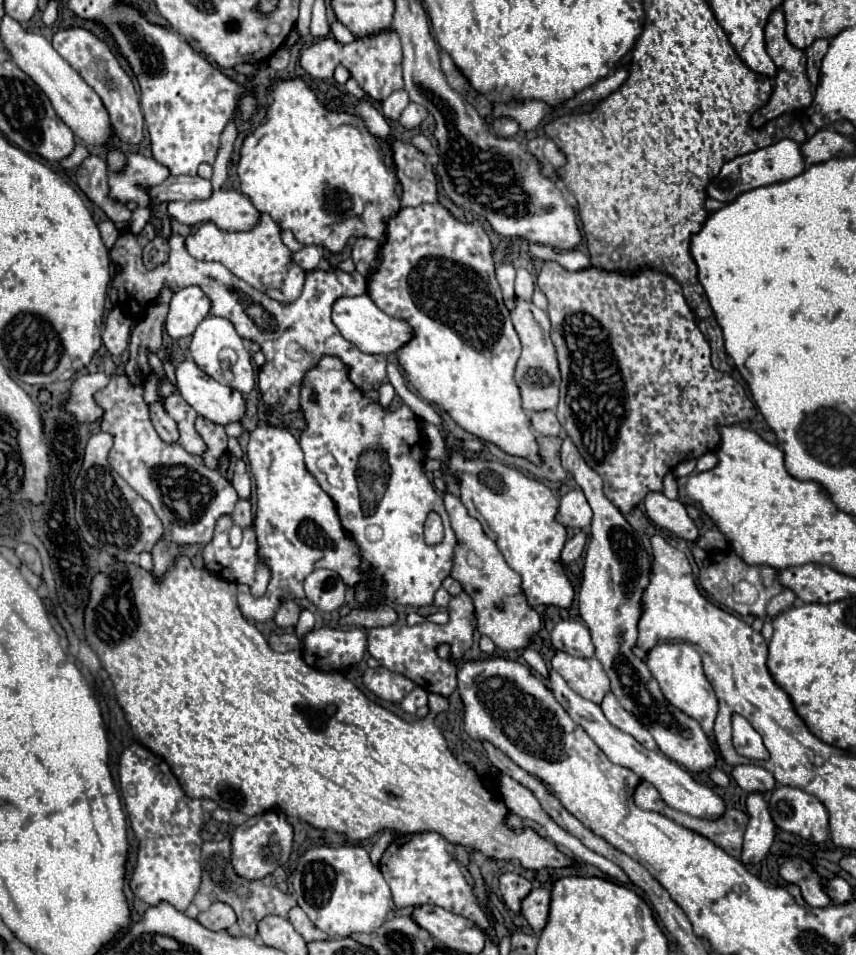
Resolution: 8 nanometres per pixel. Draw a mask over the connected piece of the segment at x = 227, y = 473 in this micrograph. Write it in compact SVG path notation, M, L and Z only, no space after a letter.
M224 453L220 457L220 463L218 463L218 471L220 475L224 475L226 479L232 479L232 471L234 471L234 465L236 465L236 457L232 453Z

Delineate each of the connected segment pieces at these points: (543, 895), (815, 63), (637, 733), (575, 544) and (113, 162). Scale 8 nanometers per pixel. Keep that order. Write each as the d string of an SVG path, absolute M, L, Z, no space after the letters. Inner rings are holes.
M532 889L530 895L522 901L522 915L528 919L530 927L540 933L548 921L550 913L550 891L548 889Z
M816 39L810 47L806 47L806 71L808 71L808 79L816 85L818 81L818 73L820 73L820 63L822 63L822 57L826 55L828 51L828 39Z
M608 693L608 695L602 699L600 707L602 707L606 719L608 719L614 727L618 727L620 731L632 735L642 747L646 747L646 749L656 749L656 743L654 743L654 737L650 735L650 731L644 729L644 727L640 725L640 721L638 721L632 713L628 713L628 711L616 701L616 697L614 697L612 693Z
M580 531L572 539L568 539L566 545L564 545L564 551L560 553L560 563L568 565L570 561L578 559L580 553L582 553L582 549L584 549L584 543L586 543L586 533L584 531Z
M112 149L108 153L108 169L122 169L126 165L126 155L118 149Z

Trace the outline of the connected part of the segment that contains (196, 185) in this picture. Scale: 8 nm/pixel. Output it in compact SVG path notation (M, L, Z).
M168 177L162 185L148 189L152 197L152 205L168 203L168 201L202 201L212 195L212 185L202 177Z

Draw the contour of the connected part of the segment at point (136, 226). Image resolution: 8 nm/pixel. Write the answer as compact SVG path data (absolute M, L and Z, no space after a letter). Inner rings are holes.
M150 207L138 209L138 217L132 217L132 219L130 219L130 231L132 231L134 235L138 235L138 233L146 227L148 219L150 219ZM144 215L146 215L146 217L144 217Z

